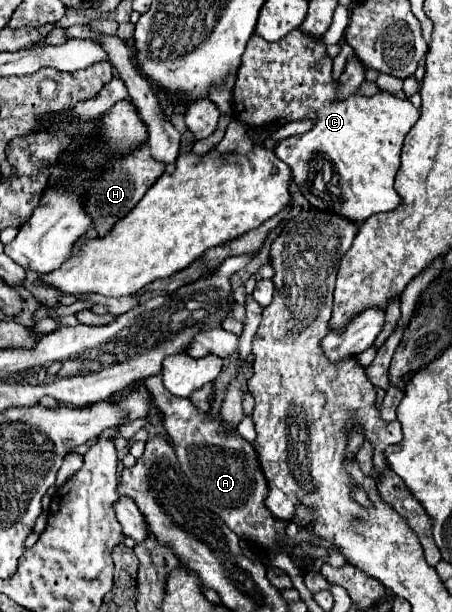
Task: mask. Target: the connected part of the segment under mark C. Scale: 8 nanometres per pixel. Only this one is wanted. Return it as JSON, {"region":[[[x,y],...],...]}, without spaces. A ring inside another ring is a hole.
{"region":[[[302,28],[288,32],[278,42],[268,42],[254,34],[252,40],[248,40],[242,66],[236,76],[232,92],[232,116],[250,128],[266,128],[278,120],[314,120],[312,130],[280,140],[274,152],[292,168],[294,184],[312,206],[328,208],[360,224],[372,214],[394,210],[400,204],[400,198],[394,192],[394,176],[400,168],[402,142],[418,122],[420,112],[408,98],[398,98],[388,90],[378,90],[374,96],[362,96],[360,92],[354,92],[348,98],[338,100],[338,88],[340,82],[332,76],[332,60],[328,58],[324,38],[308,36]]]}

